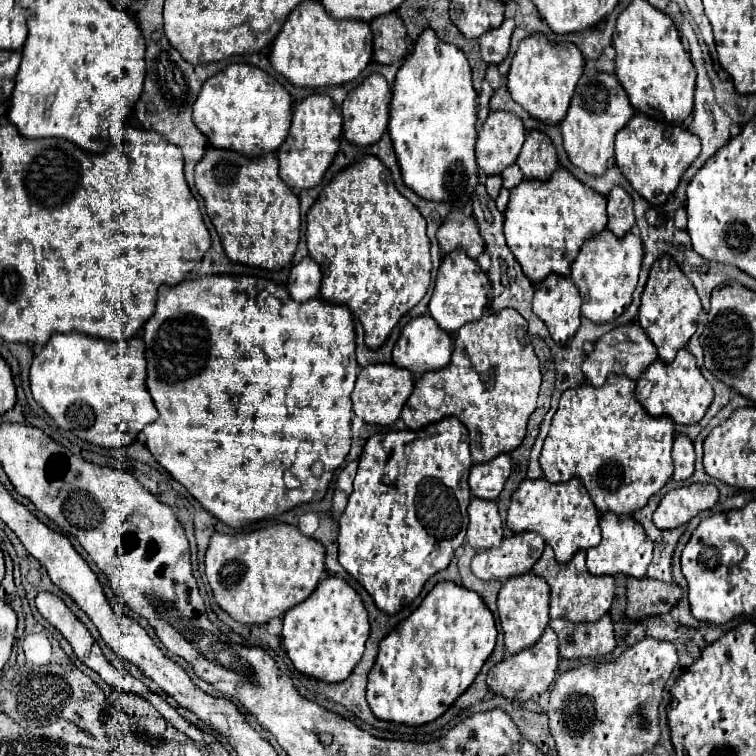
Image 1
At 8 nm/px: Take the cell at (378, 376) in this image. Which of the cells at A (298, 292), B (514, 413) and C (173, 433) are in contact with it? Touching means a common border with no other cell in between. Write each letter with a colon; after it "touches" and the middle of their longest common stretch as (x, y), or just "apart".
A: apart
B: touches (407, 397)
C: touches (352, 390)

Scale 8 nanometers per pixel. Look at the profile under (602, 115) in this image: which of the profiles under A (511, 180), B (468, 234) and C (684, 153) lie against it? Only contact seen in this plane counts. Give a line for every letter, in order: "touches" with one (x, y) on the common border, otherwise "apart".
A: apart
B: apart
C: touches (617, 133)

